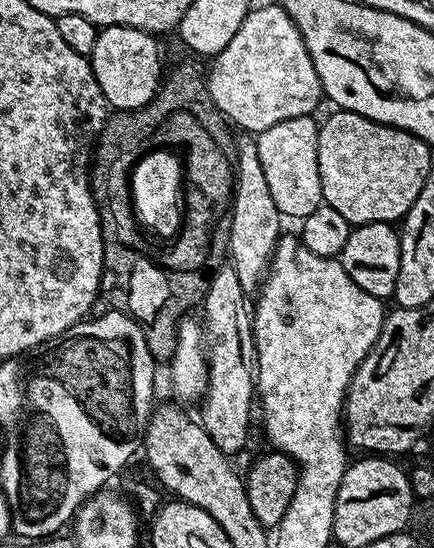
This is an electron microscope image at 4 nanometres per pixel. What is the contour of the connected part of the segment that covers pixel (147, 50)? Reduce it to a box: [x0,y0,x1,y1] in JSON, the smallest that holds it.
[90,26,162,109]

